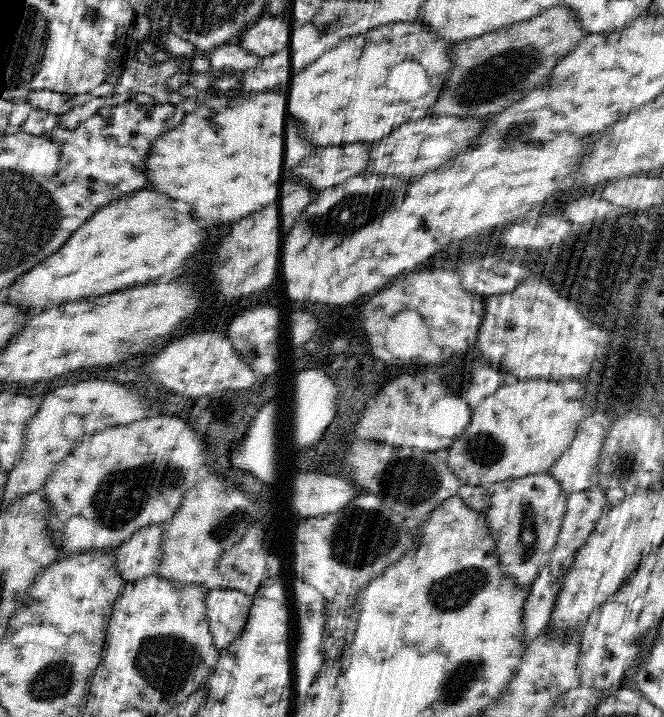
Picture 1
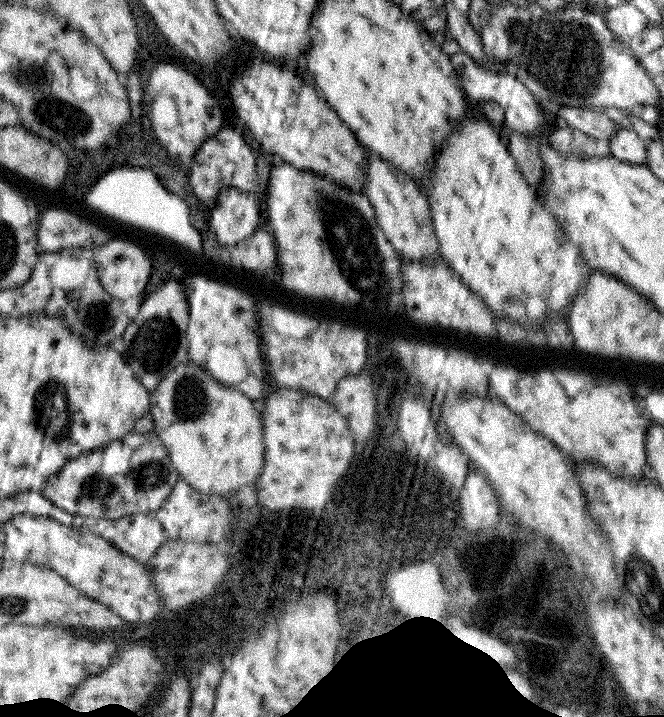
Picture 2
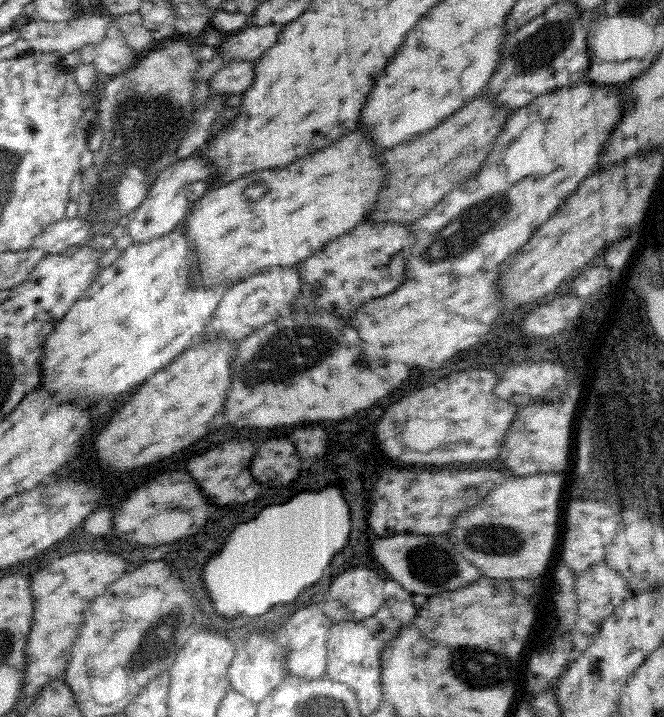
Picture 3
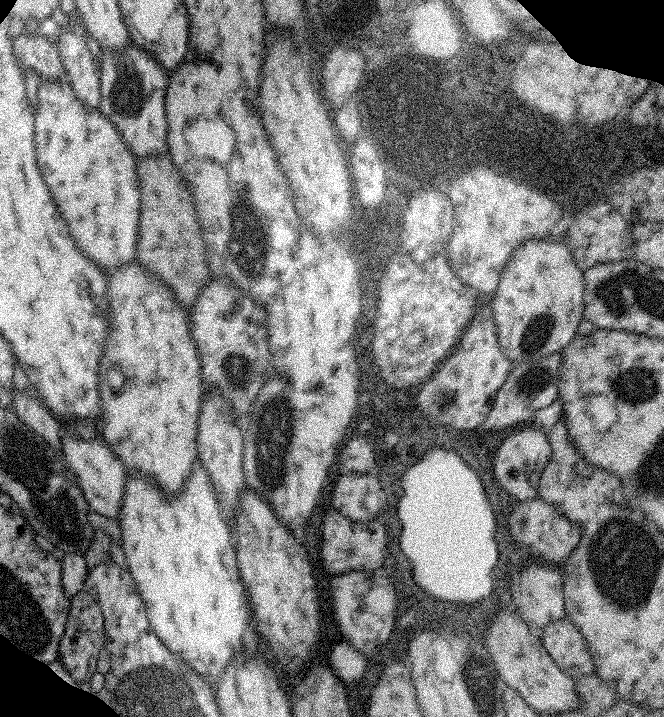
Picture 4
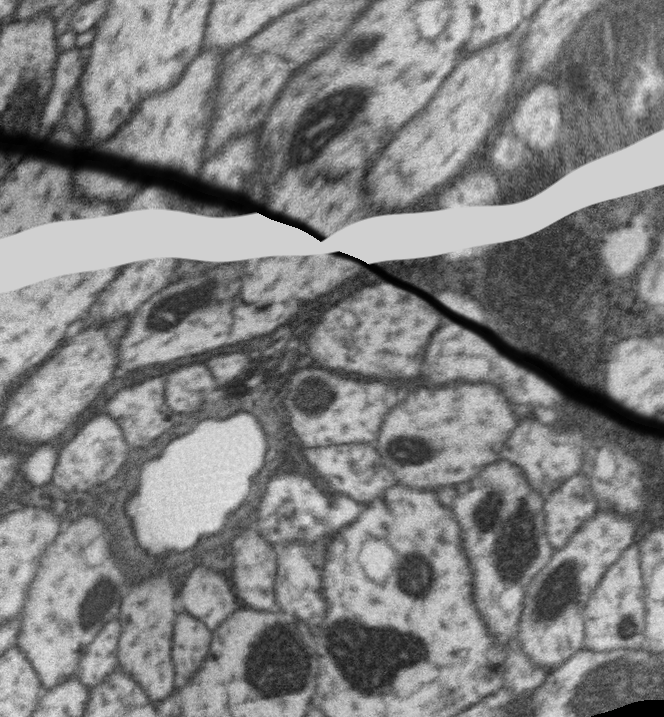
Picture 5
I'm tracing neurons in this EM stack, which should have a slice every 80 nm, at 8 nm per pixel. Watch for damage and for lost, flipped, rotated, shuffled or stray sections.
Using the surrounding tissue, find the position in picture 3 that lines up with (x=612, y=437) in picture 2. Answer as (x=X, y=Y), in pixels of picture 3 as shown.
(x=601, y=112)

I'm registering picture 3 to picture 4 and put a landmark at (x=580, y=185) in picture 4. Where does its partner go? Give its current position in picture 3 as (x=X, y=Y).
(x=622, y=499)

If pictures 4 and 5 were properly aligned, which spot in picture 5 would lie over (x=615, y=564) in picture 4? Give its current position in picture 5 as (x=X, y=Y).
(x=276, y=650)

